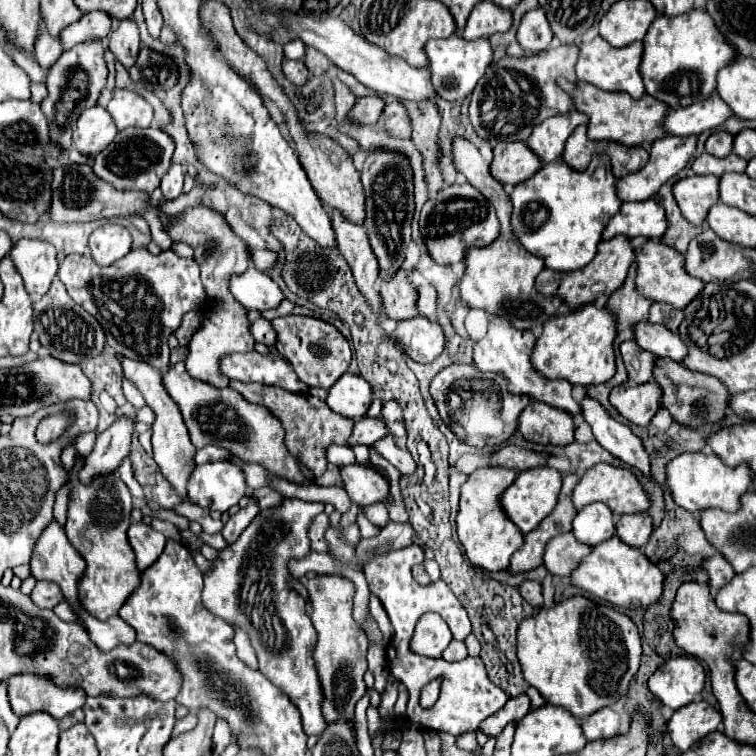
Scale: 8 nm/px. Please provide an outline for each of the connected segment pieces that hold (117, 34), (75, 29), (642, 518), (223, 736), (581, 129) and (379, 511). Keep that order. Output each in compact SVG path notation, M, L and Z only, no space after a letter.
M123 19L109 35L109 49L123 67L131 67L139 53L139 29L133 19Z
M103 11L85 13L79 21L61 31L59 37L63 39L63 49L71 49L71 45L77 45L79 41L85 41L89 37L103 39L111 31L111 23L113 19L109 17L109 13Z
M647 513L635 515L619 515L615 521L617 535L633 547L643 547L653 533L653 519Z
M219 717L217 723L215 723L215 733L213 733L213 751L215 753L221 753L231 741L231 729L229 729L229 723Z
M579 125L575 127L575 131L569 135L569 139L565 141L565 151L563 151L563 159L569 167L583 171L587 169L591 155L601 151L601 141L591 141L587 137L587 127Z
M373 505L369 509L361 509L377 527L385 527L389 523L389 513L385 505Z

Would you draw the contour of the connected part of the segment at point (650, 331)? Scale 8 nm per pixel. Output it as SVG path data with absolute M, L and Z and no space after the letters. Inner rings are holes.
M639 323L635 327L635 339L645 351L651 351L657 357L669 357L673 361L683 361L687 357L687 345L679 333L673 333L663 325Z

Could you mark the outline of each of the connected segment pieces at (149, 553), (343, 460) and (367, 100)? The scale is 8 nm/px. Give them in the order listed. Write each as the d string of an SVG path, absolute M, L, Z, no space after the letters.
M131 523L127 537L135 551L139 571L145 571L149 565L153 565L157 557L163 553L167 543L167 539L161 533L157 533L153 527L145 523Z
M331 445L331 449L327 451L327 457L329 457L329 463L335 463L335 465L355 463L353 451L349 447L345 447L345 445Z
M371 95L357 99L357 105L349 115L359 123L377 123L383 115L383 109L385 109L385 99L381 99L379 95Z

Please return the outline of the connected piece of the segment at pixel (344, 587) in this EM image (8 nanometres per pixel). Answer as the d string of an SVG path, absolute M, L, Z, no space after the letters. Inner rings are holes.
M317 575L313 579L306 577L300 578L299 581L309 589L309 599L311 599L311 621L313 627L317 629L317 645L315 645L315 663L319 665L319 675L323 681L323 713L327 723L337 721L337 719L347 719L353 721L353 707L355 703L365 695L367 687L363 683L363 673L367 671L367 635L363 629L355 623L353 619L353 595L355 595L355 585L351 579L343 575Z

